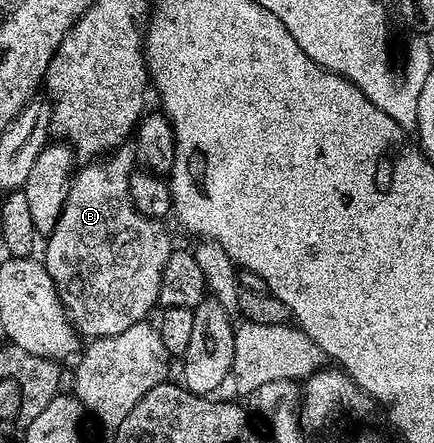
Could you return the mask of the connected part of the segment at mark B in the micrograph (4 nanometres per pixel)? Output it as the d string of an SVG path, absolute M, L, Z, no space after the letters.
M124 144L119 147L115 152L109 153L107 156L101 157L99 160L89 161L87 164L81 165L84 166L75 171L74 177L67 189L68 195L66 196L66 204L62 208L62 216L58 220L58 224L54 229L52 229L52 233L47 235L46 241L48 242L44 246L44 256L42 255L42 263L45 266L46 272L50 274L50 278L53 280L54 284L57 288L57 294L60 297L61 304L64 306L64 309L67 310L68 317L71 318L72 325L76 327L81 335L85 339L91 340L93 338L105 338L106 336L114 336L118 332L126 332L126 328L130 328L134 324L138 324L139 322L145 321L149 317L148 313L152 310L152 305L155 307L160 300L160 285L162 284L162 272L166 268L166 264L168 263L168 258L173 252L174 243L172 243L172 238L168 235L168 230L164 227L165 223L163 221L157 220L155 218L147 218L146 216L142 216L142 212L138 212L138 208L134 208L134 204L130 200L130 180L128 179L131 176L132 171L134 169L134 150L131 145Z

